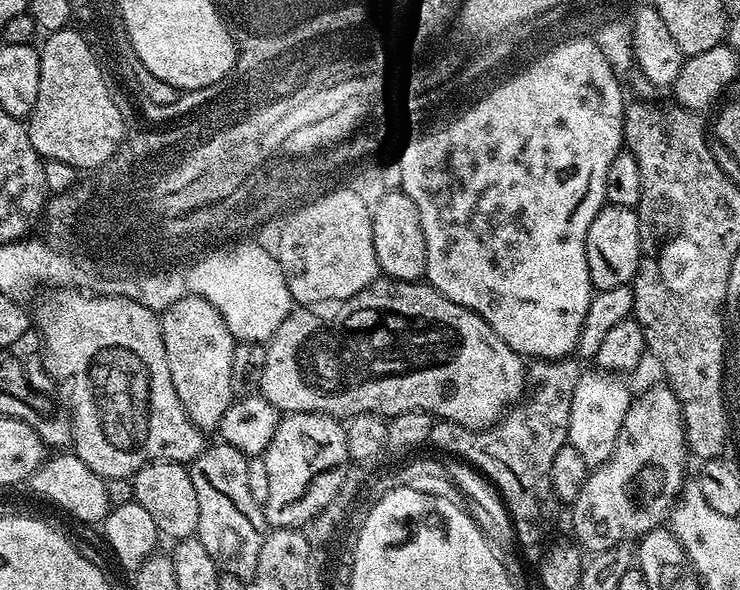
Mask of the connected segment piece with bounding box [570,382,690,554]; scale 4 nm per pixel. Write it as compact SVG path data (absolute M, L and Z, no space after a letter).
M659 383L633 399L630 410L626 410L626 418L622 418L622 430L618 430L614 454L610 454L604 464L589 471L578 498L570 505L574 516L572 532L579 547L584 550L589 548L589 553L605 552L615 544L631 541L643 536L651 528L661 527L667 521L672 505L680 499L680 491L686 483L684 463L690 460L688 444L684 441L684 416L680 413L680 403L671 388L667 383Z

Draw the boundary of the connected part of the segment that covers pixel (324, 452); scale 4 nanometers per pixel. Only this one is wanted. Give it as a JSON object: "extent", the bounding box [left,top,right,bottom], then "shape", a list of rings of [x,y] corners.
{"extent":[262,412,350,529],"shape":[[[321,412],[287,413],[276,427],[274,438],[270,438],[270,446],[262,458],[266,462],[266,478],[270,478],[270,494],[262,505],[264,522],[272,528],[303,529],[315,516],[317,519],[332,501],[328,497],[328,472],[350,470],[344,424],[337,417]]]}

